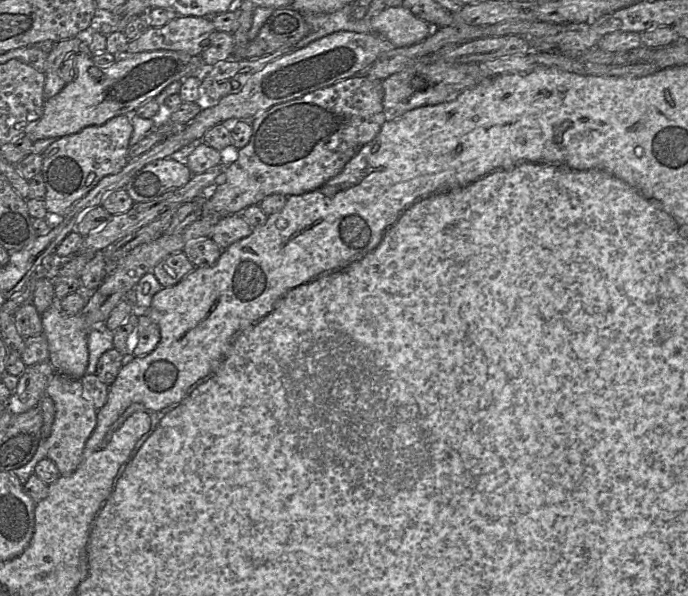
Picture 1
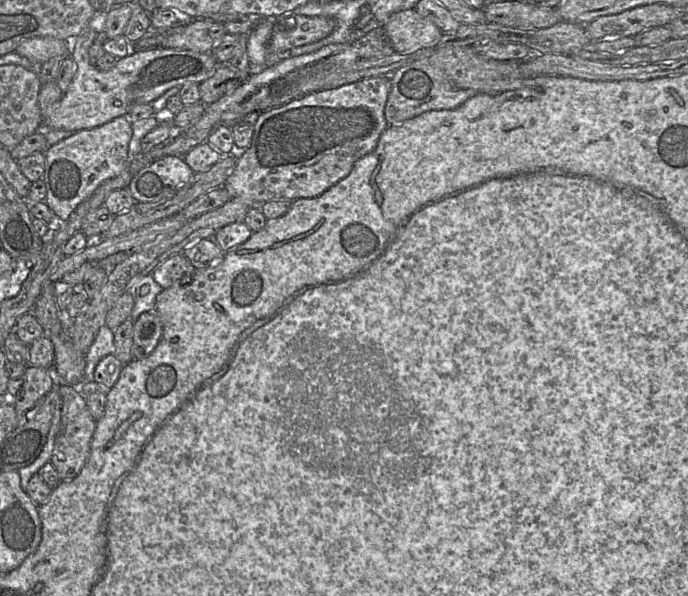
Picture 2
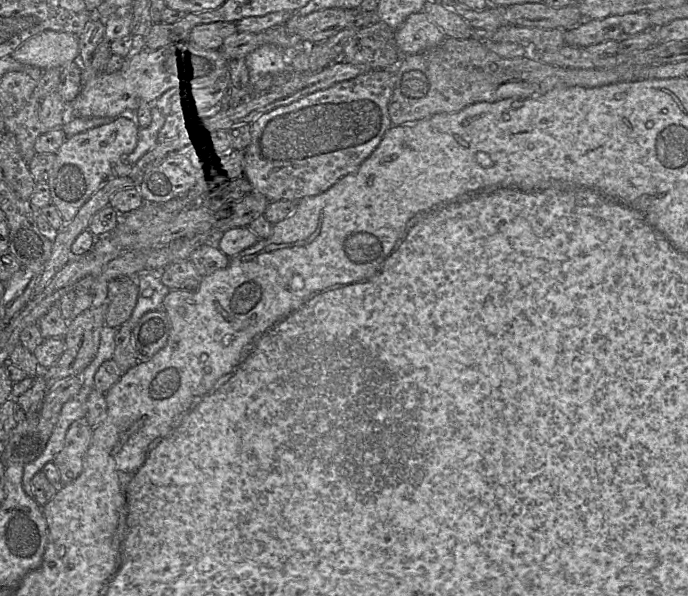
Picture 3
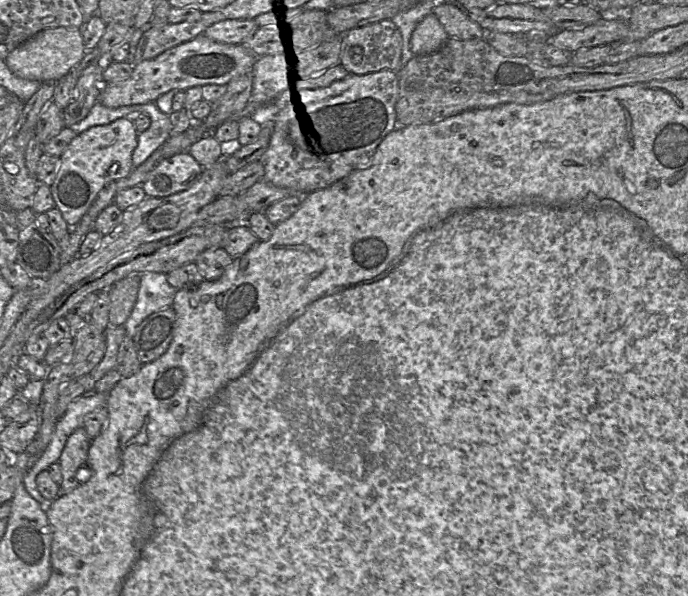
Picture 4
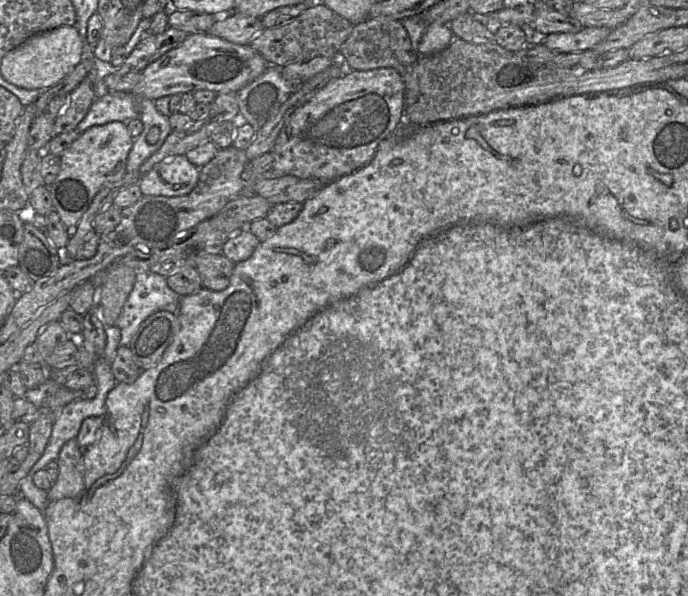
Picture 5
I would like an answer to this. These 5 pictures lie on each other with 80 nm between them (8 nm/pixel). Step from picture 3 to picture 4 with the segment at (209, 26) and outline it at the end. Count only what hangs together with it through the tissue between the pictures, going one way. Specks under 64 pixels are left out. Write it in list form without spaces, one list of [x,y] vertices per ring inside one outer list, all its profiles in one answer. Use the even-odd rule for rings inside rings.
[[[227,19],[214,23],[203,34],[218,43],[242,44],[258,28],[254,19]]]

